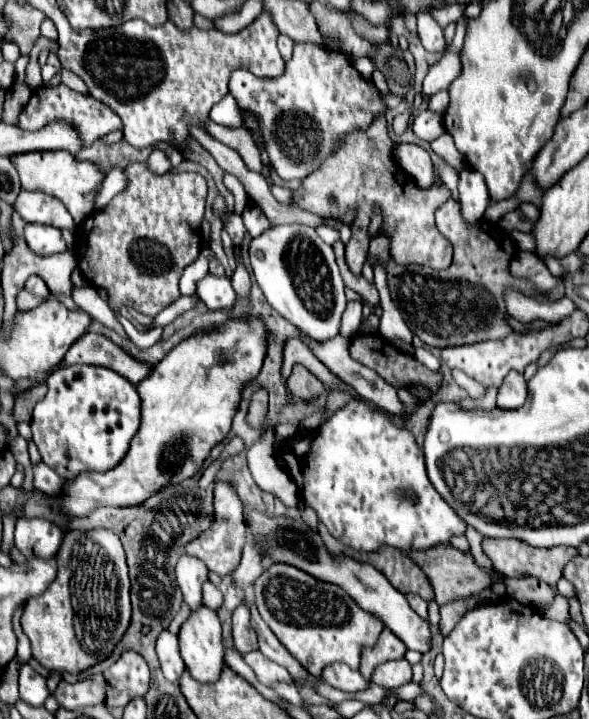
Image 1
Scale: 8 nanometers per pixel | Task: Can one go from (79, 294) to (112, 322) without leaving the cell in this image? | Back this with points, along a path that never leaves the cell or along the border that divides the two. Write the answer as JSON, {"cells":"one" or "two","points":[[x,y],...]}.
{"cells":"one","points":[[96,308]]}

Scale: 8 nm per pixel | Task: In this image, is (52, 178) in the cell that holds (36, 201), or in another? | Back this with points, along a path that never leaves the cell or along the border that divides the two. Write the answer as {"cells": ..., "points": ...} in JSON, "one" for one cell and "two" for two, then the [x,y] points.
{"cells":"two","points":[[22,189],[45,192],[45,194],[60,200],[73,217],[77,226]]}

